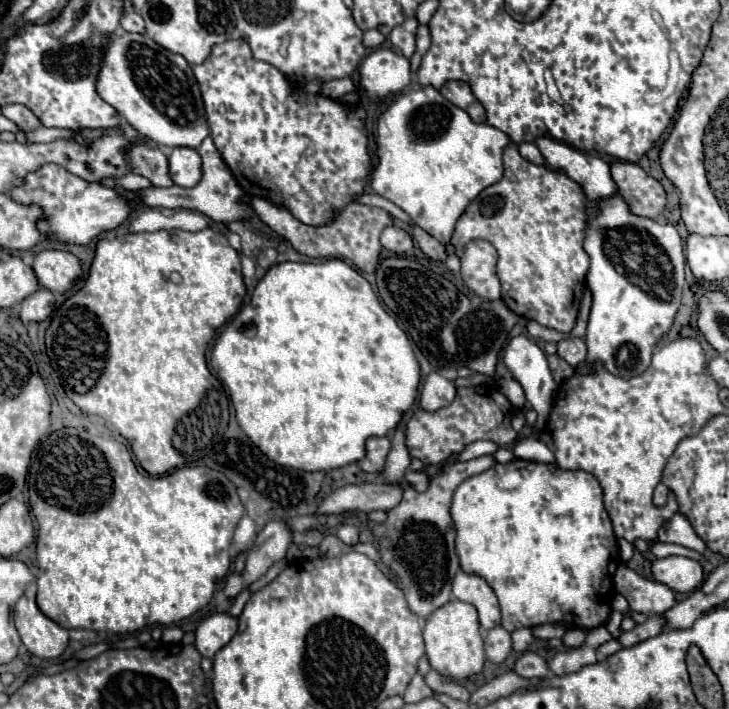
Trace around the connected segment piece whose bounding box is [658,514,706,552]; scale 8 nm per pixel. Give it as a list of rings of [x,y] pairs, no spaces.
[[[674,514],[668,522],[664,522],[664,526],[658,532],[658,540],[670,542],[670,544],[680,544],[680,546],[686,546],[696,552],[706,550],[704,542],[696,536],[694,528],[690,526],[690,522],[682,514]]]

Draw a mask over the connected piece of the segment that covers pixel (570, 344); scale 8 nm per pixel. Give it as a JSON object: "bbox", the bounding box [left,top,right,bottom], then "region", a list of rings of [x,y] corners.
{"bbox":[558,338,586,366],"region":[[[568,338],[558,342],[558,356],[564,358],[570,366],[578,366],[586,358],[586,344],[582,338]]]}

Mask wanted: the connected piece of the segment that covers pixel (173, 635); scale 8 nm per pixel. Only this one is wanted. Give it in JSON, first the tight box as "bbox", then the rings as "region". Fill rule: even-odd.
{"bbox":[162,626,184,644],"region":[[[170,626],[170,628],[164,628],[164,636],[162,636],[162,642],[166,644],[178,644],[184,636],[184,630],[178,628],[178,626]]]}

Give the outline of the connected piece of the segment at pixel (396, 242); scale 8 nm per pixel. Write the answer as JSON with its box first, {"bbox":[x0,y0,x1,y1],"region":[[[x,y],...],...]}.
{"bbox":[380,226,414,256],"region":[[[396,226],[384,228],[380,242],[388,252],[394,252],[396,256],[406,256],[411,254],[414,249],[411,235],[406,230],[396,228]]]}

